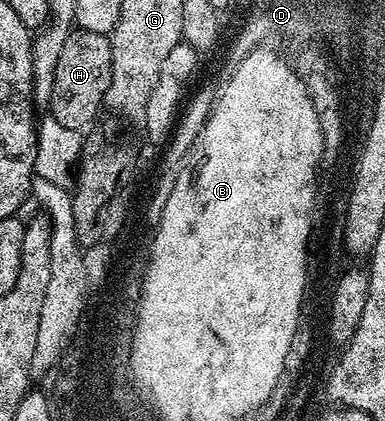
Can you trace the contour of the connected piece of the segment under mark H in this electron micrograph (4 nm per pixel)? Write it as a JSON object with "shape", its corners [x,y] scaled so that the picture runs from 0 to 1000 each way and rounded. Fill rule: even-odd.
{"shape":[[[187,69],[148,140],[148,181],[138,190],[127,271],[174,309],[203,314],[221,306],[255,276],[257,259],[270,259],[291,171],[294,114],[286,88],[262,76]]]}

